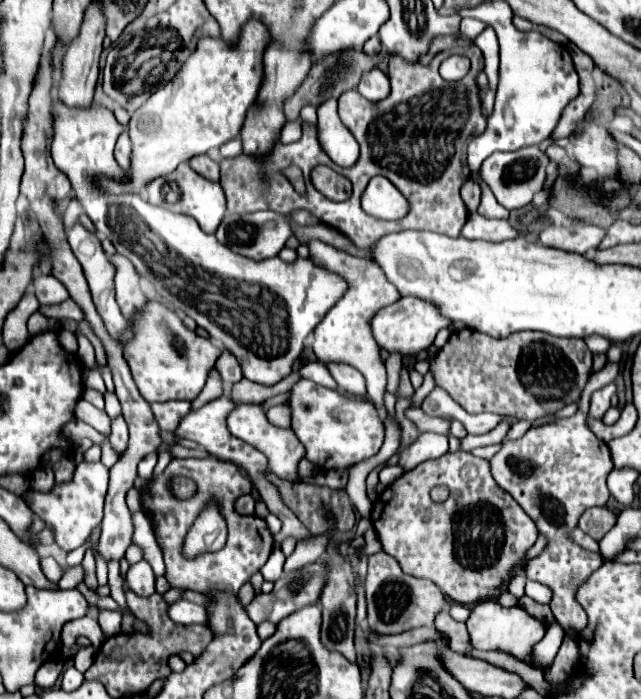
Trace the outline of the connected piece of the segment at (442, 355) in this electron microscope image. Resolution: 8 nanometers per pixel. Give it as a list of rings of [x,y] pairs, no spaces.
[[[460,330],[438,350],[430,368],[436,384],[448,390],[468,414],[494,412],[516,420],[536,420],[580,398],[590,376],[592,354],[578,338],[514,332],[496,340],[474,330]]]

